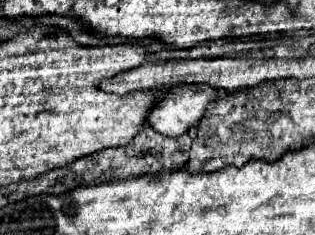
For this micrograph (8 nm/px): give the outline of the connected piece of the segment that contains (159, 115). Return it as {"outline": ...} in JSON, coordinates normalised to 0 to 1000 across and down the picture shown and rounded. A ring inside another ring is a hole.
{"outline":[[[571,362],[508,396],[489,464],[470,481],[470,532],[514,574],[578,574],[616,540],[686,387],[660,362]]]}

